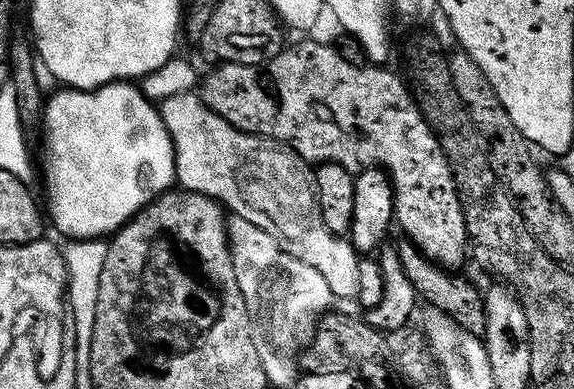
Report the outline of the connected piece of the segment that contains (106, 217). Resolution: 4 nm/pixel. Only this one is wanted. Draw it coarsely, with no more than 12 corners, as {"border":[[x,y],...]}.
{"border":[[123,80],[45,99],[44,206],[105,239],[175,185],[173,141]]}

